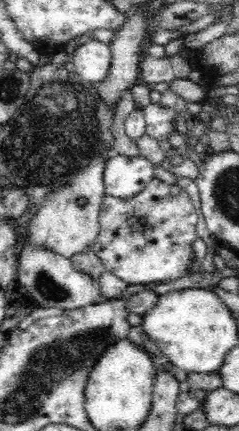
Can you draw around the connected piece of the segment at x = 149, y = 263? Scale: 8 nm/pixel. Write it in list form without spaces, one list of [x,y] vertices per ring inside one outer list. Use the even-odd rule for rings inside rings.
[[[154,177],[149,185],[137,197],[115,198],[111,195],[101,200],[99,208],[99,224],[95,243],[90,250],[103,262],[105,270],[113,273],[128,284],[151,284],[151,282],[171,282],[177,278],[185,278],[191,274],[191,263],[193,259],[193,244],[197,238],[197,212],[191,198],[179,184],[168,186]]]

